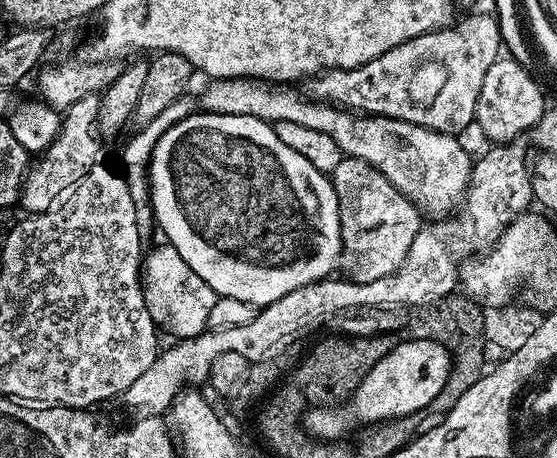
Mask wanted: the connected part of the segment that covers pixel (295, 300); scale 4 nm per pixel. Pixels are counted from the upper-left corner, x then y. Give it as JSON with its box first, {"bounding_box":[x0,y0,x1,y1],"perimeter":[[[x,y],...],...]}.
{"bounding_box":[122,145,533,417],"perimeter":[[[493,145],[485,155],[473,161],[472,179],[468,181],[468,189],[458,213],[420,229],[414,244],[410,244],[405,262],[392,275],[369,282],[339,282],[339,277],[330,276],[322,282],[311,282],[298,288],[282,296],[282,300],[263,307],[250,324],[209,329],[195,338],[179,339],[168,350],[163,349],[154,364],[150,364],[130,384],[130,388],[122,395],[123,402],[138,410],[136,412],[143,417],[159,417],[185,389],[184,384],[190,382],[186,385],[200,386],[203,381],[205,383],[209,379],[210,364],[225,352],[239,352],[251,363],[265,362],[271,358],[280,358],[287,342],[296,342],[314,333],[319,322],[327,323],[346,308],[358,308],[366,304],[419,308],[453,293],[460,276],[460,246],[464,250],[487,251],[495,246],[512,221],[531,207],[528,205],[533,205],[530,162],[524,159],[524,150],[518,145]]]}

